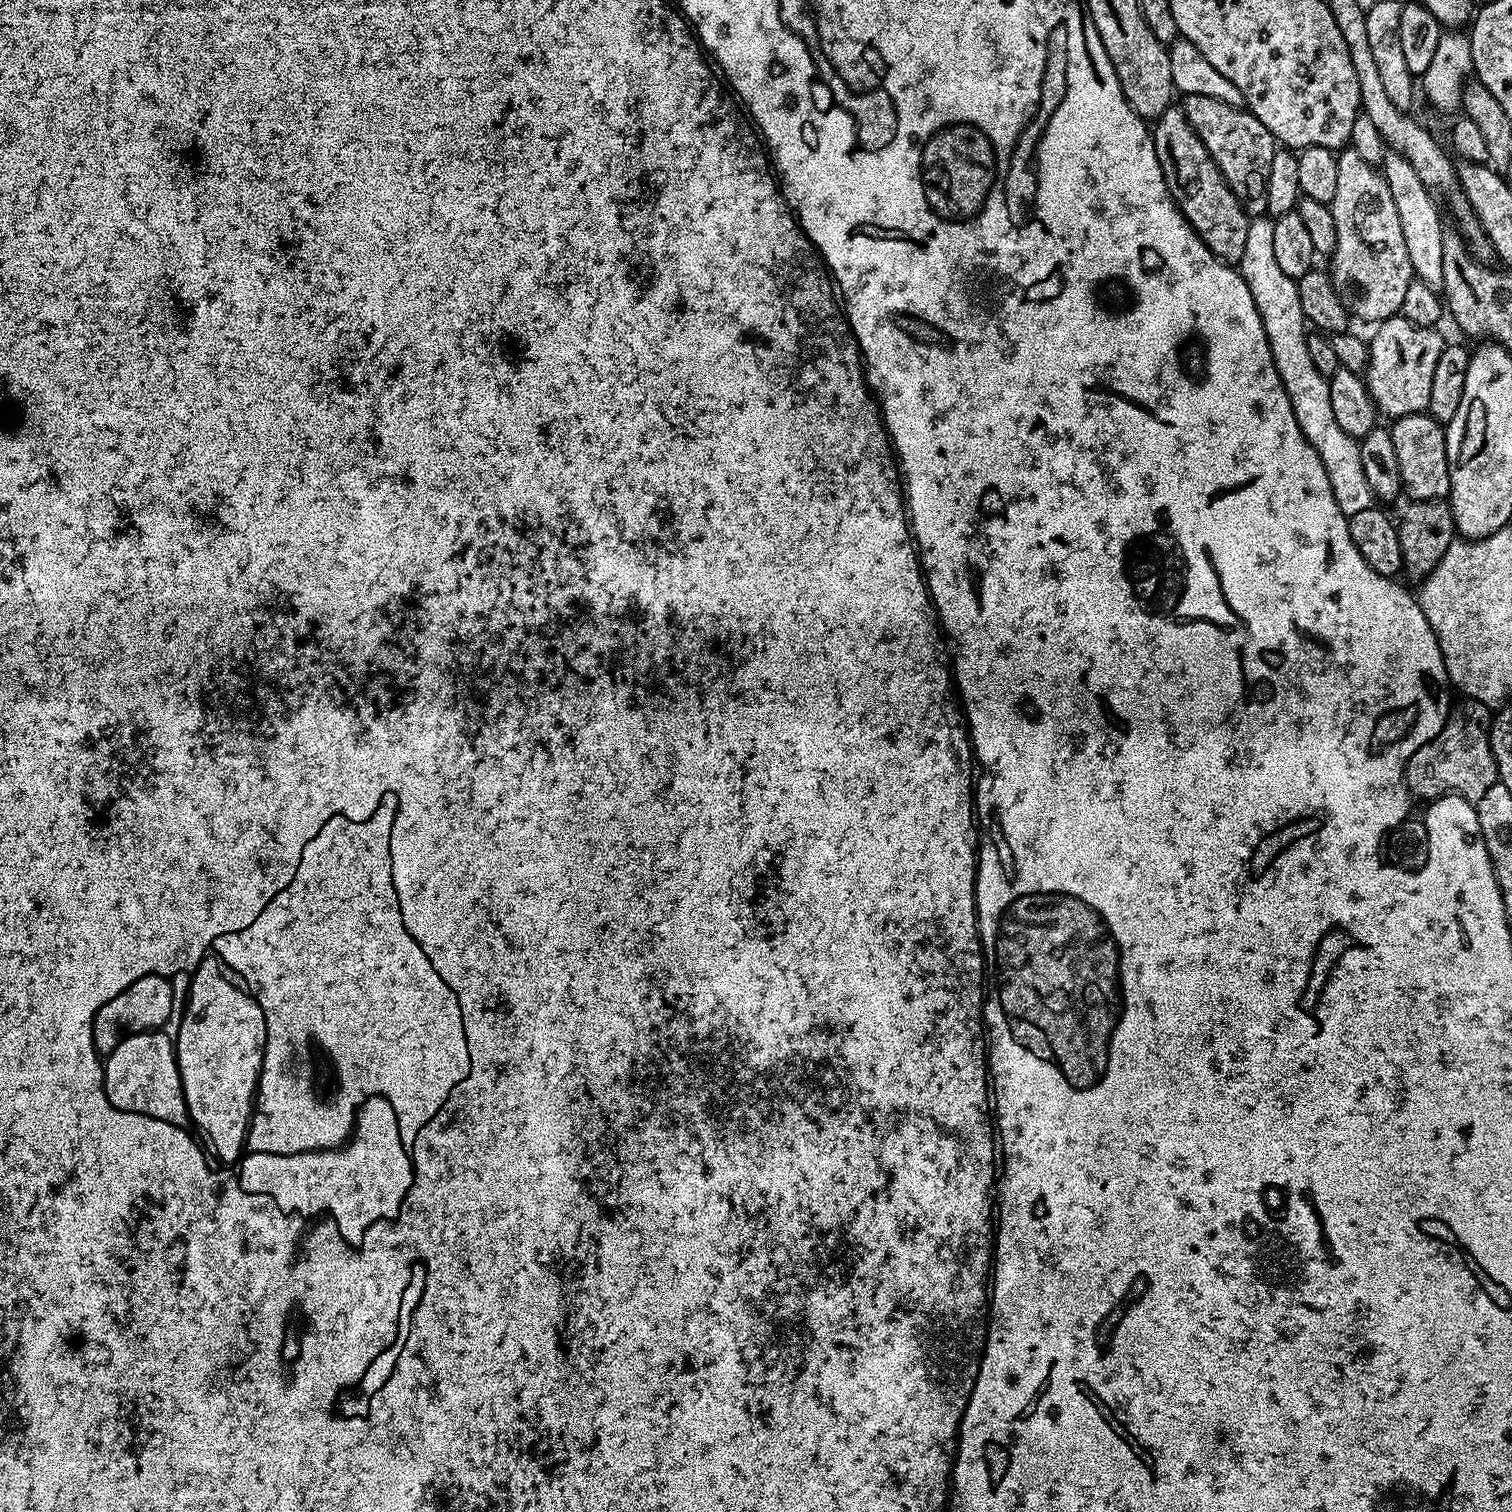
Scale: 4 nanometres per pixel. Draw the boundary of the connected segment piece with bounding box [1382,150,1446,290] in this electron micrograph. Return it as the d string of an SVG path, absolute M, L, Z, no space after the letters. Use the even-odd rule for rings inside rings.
M1395 150L1385 151L1382 171L1386 186L1390 186L1390 194L1394 194L1394 206L1398 206L1398 222L1402 222L1402 238L1406 238L1406 254L1410 254L1415 279L1426 282L1431 288L1443 289L1442 238L1446 228L1440 225L1440 212L1432 201L1433 195L1422 178L1418 178L1418 170L1414 170L1414 166L1410 166L1410 162Z

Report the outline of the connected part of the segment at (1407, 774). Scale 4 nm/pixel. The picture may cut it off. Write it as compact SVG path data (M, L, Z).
M1460 698L1451 705L1447 720L1439 725L1437 734L1433 740L1428 740L1424 745L1413 747L1412 756L1408 760L1407 766L1404 767L1404 782L1408 786L1408 791L1413 797L1421 796L1424 802L1431 802L1438 796L1460 796L1464 800L1476 801L1490 790L1498 782L1496 774L1496 759L1490 746L1490 734L1492 733L1492 717L1489 705Z

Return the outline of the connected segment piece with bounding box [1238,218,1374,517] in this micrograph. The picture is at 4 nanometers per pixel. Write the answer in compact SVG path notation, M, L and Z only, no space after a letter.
M1253 219L1249 223L1246 250L1242 253L1238 271L1246 286L1250 286L1250 294L1254 294L1254 306L1258 306L1258 314L1266 330L1266 342L1270 346L1278 378L1282 378L1282 386L1290 398L1294 418L1306 442L1314 446L1318 458L1322 458L1322 466L1326 466L1326 478L1330 478L1334 502L1338 502L1345 516L1353 516L1358 514L1358 510L1366 510L1374 504L1370 484L1366 482L1366 474L1362 471L1360 445L1334 419L1328 377L1318 374L1310 358L1309 333L1304 332L1306 321L1302 314L1302 302L1298 302L1296 280L1288 276L1282 266L1278 266L1278 258L1274 258L1274 223L1271 219L1263 219Z

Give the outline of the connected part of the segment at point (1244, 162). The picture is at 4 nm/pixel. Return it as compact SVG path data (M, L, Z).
M1206 94L1184 96L1182 107L1190 126L1202 138L1202 146L1210 150L1222 178L1241 201L1259 201L1266 190L1266 178L1270 178L1270 162L1274 159L1278 141L1258 122L1247 107L1227 104L1218 98L1206 98Z

